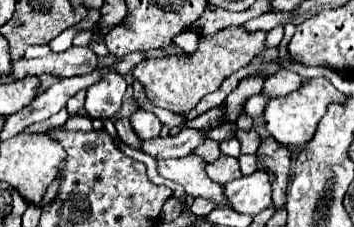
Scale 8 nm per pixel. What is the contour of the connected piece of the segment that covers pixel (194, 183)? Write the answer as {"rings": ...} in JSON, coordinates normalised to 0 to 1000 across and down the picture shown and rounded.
{"rings":[[[528,683],[528,692],[506,692],[506,700],[449,700],[444,762],[460,789],[477,789],[477,797],[517,815],[528,859],[596,877],[619,912],[641,903],[641,877],[630,859],[630,824],[602,806],[585,780],[579,709],[556,683]]]}

